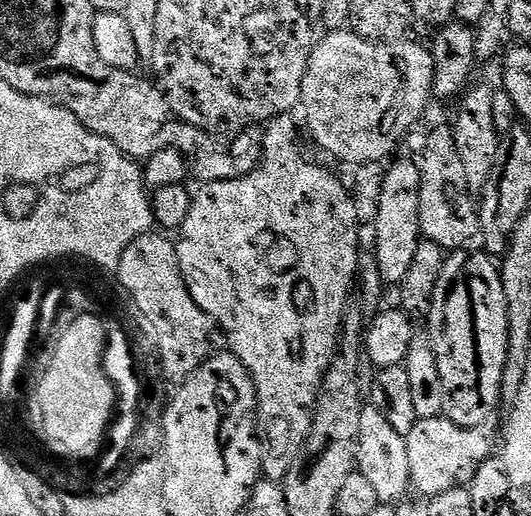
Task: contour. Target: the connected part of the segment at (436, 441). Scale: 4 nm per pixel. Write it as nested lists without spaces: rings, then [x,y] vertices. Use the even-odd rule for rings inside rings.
[[[443,415],[436,416],[422,416],[405,437],[407,464],[411,467],[409,483],[425,499],[443,495],[443,491],[466,488],[475,471],[479,471],[486,459],[494,456],[496,449],[493,448],[499,445],[499,425],[497,429],[496,420],[479,423],[479,427],[459,427]]]

